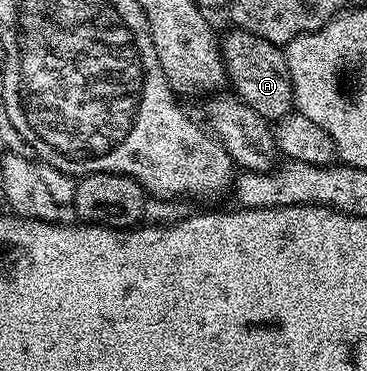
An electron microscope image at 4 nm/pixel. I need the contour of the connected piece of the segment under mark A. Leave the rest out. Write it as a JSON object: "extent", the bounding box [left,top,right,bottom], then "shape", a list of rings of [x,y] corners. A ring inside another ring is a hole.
{"extent":[222,27,294,122],"shape":[[[233,27],[231,31],[222,36],[224,70],[231,91],[242,102],[246,102],[250,110],[258,110],[258,114],[262,114],[265,120],[277,122],[294,108],[294,90],[285,49],[266,38],[258,38],[252,32],[244,32],[241,28]]]}

